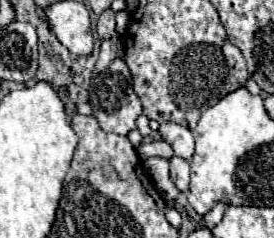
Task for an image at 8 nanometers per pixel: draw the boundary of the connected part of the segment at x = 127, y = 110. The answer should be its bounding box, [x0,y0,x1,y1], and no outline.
[89,58,143,134]

